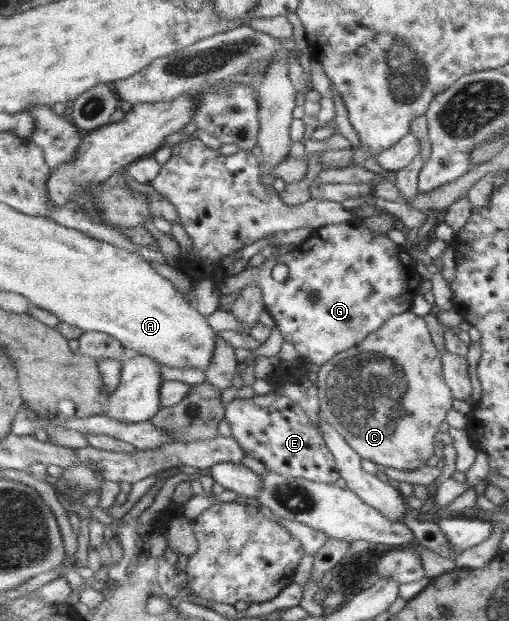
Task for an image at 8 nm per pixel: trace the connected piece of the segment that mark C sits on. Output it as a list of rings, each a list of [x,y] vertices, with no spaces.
[[[410,311],[392,316],[379,330],[369,334],[359,345],[337,354],[331,358],[329,363],[321,365],[317,378],[322,417],[329,420],[329,423],[332,423],[339,430],[339,433],[357,450],[362,458],[385,467],[416,469],[426,465],[429,457],[435,455],[435,435],[437,435],[439,427],[445,421],[446,411],[451,409],[452,393],[449,393],[448,385],[445,383],[443,353],[435,347],[435,343],[431,339],[431,333],[429,333],[429,327],[427,327],[423,316],[415,315]]]

